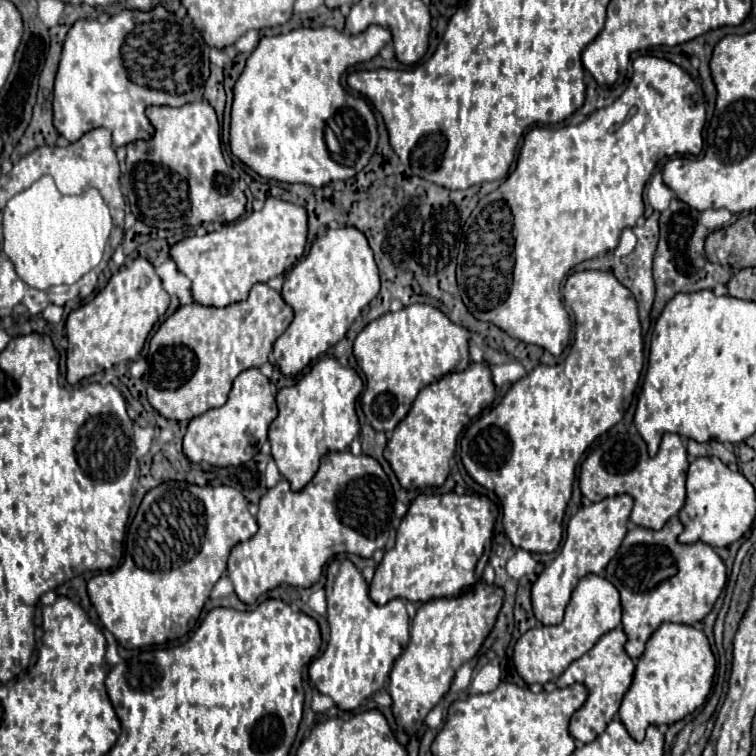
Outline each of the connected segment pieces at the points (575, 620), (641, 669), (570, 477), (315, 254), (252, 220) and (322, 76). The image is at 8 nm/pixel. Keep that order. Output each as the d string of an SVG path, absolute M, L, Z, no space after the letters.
M594 573L584 575L578 587L572 591L562 623L528 629L516 641L514 657L512 657L514 667L528 685L532 683L544 685L548 681L554 681L572 661L588 653L604 633L616 629L620 625L620 619L622 619L622 607L616 587L608 583L608 579L604 579L602 575L594 575Z
M662 623L650 635L636 663L632 685L618 709L618 719L626 725L628 733L640 741L648 725L672 725L698 709L712 689L714 671L716 659L700 629L684 623Z
M576 271L572 273L568 279L566 279L566 285L562 289L562 295L564 295L564 301L566 305L572 309L574 313L574 319L576 319L576 333L574 333L574 345L568 353L568 357L564 359L562 365L554 365L554 367L548 367L548 365L538 365L534 371L530 371L526 377L518 379L510 389L508 393L504 395L504 399L492 407L490 411L486 411L482 417L478 417L476 421L472 421L464 435L462 435L462 441L460 441L460 459L468 471L468 475L478 481L480 485L484 485L486 489L494 491L496 497L500 499L502 503L502 515L504 515L504 531L506 535L510 537L512 545L518 547L518 549L526 549L526 551L538 551L538 553L552 553L558 545L560 545L560 539L562 539L562 519L564 519L564 509L568 505L568 499L570 499L570 493L572 493L572 481L574 481L574 471L576 471L576 465L578 461L582 459L584 451L590 447L590 443L606 433L610 427L614 427L624 411L630 407L630 401L634 397L634 389L638 385L638 379L640 379L640 371L642 371L642 363L644 363L644 355L642 355L642 329L640 329L640 319L638 319L638 309L636 309L636 299L634 295L612 275L612 273L606 273L606 271Z
M326 227L316 235L304 259L284 279L282 297L294 309L294 319L274 343L274 363L286 377L294 377L332 345L344 339L352 321L378 295L380 279L372 249L356 227Z
M268 197L260 211L254 211L248 217L242 217L230 225L224 225L220 231L212 231L202 237L198 235L184 237L182 241L170 247L170 259L178 265L178 271L192 281L190 291L196 303L210 305L210 307L226 307L226 305L244 301L254 283L266 283L268 279L288 271L304 255L306 233L308 233L308 217L304 207Z
M370 25L366 31L358 33L358 35L348 35L342 33L334 27L320 27L320 29L310 29L310 27L300 27L300 29L292 29L288 33L280 33L280 35L272 35L272 37L262 37L256 45L256 49L252 51L252 55L246 59L244 71L240 73L240 77L236 79L234 85L234 103L232 103L232 121L230 121L230 149L232 153L246 163L248 167L252 167L258 175L266 177L266 179L276 179L276 181L284 181L284 183L306 183L306 185L314 185L314 187L322 187L328 185L330 181L338 181L338 179L350 179L352 175L356 175L358 171L362 171L370 157L376 151L376 143L378 143L378 131L376 131L376 119L368 107L368 103L360 97L350 95L342 83L340 77L346 69L372 59L374 55L378 55L378 51L390 41L390 31L386 27L380 25Z

